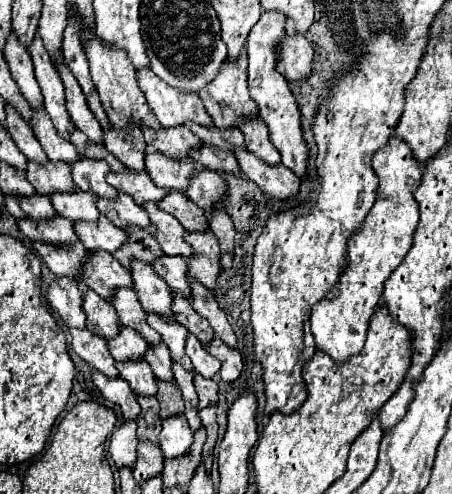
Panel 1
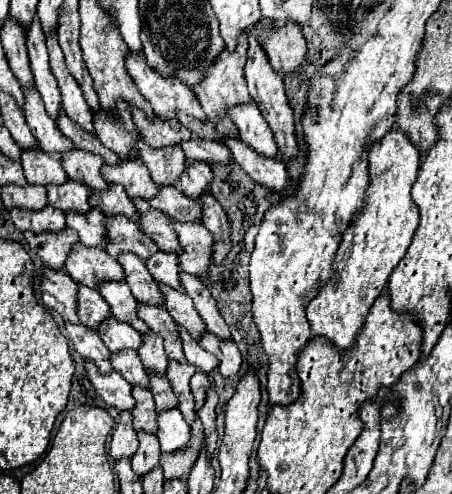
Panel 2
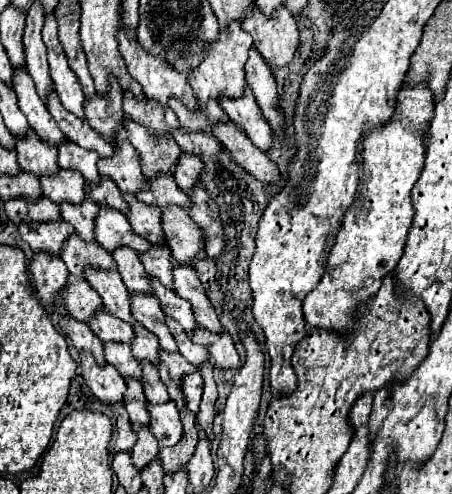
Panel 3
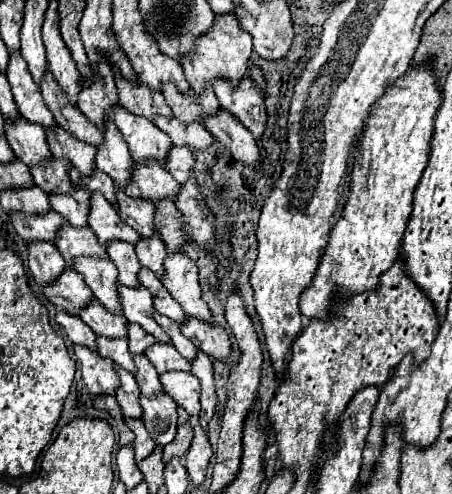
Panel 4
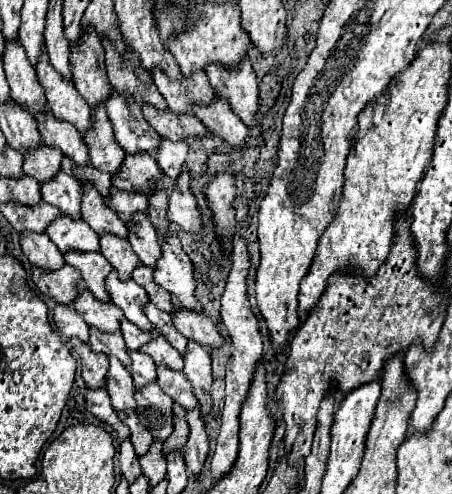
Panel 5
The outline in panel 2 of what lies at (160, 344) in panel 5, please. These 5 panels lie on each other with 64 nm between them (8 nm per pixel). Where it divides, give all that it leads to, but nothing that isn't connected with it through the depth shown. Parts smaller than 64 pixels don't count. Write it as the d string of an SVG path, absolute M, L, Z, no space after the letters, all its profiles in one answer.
M170 360L168 364L168 380L180 400L180 412L184 416L184 420L188 420L188 424L194 424L196 420L196 410L194 410L194 394L190 390L190 378L192 374L196 374L196 368L192 368L192 364L180 364L176 360Z

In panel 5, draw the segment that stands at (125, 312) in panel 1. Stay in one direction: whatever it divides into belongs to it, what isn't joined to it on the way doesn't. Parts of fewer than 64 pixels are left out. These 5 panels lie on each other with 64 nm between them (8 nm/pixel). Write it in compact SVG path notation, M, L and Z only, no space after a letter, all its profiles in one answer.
M70 252L66 258L66 264L74 266L84 280L84 286L102 302L112 302L110 294L106 290L106 278L114 270L112 264L102 254L96 252Z

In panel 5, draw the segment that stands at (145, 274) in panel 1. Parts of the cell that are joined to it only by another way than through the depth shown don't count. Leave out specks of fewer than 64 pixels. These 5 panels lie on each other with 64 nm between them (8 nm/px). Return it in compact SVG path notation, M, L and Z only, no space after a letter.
M104 234L104 236L100 236L100 246L102 246L102 254L108 258L108 262L118 272L118 278L128 280L132 276L134 268L140 264L140 260L136 260L136 254L134 254L132 246L128 244L128 240L112 236L112 234Z

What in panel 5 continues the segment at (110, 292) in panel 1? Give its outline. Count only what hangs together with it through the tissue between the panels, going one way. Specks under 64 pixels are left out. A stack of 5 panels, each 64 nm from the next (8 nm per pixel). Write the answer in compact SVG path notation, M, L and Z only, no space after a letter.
M60 216L56 218L50 226L48 226L48 236L50 240L60 248L62 254L76 250L76 252L100 252L100 240L98 234L92 232L92 228L88 228L88 224L84 224L84 220L72 220L70 216Z

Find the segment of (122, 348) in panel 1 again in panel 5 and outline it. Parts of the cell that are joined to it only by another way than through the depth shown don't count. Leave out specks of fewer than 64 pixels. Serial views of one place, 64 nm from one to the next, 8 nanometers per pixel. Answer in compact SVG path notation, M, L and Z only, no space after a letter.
M84 286L80 288L80 296L74 308L88 326L106 334L120 332L120 320L124 318L120 308L116 308L114 304L104 304L96 300Z

